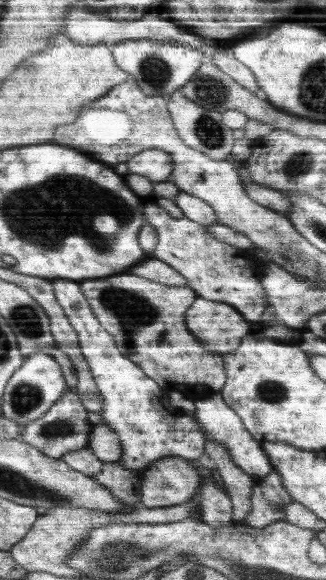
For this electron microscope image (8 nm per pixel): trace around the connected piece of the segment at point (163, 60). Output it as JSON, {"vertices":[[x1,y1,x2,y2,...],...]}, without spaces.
{"vertices":[[145,39,123,41,119,47,113,47,113,53,117,67,133,75,133,81,137,83,137,87,149,97,158,94,168,98,171,94,178,93,205,61,205,55,197,49,183,47,177,43,157,43,157,41,145,41]]}

